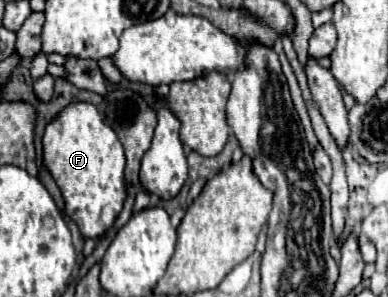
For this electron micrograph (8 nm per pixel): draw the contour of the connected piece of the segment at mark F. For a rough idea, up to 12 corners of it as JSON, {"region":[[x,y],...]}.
{"region":[[69,104],[43,164],[83,238],[127,198],[125,152],[97,108]]}

